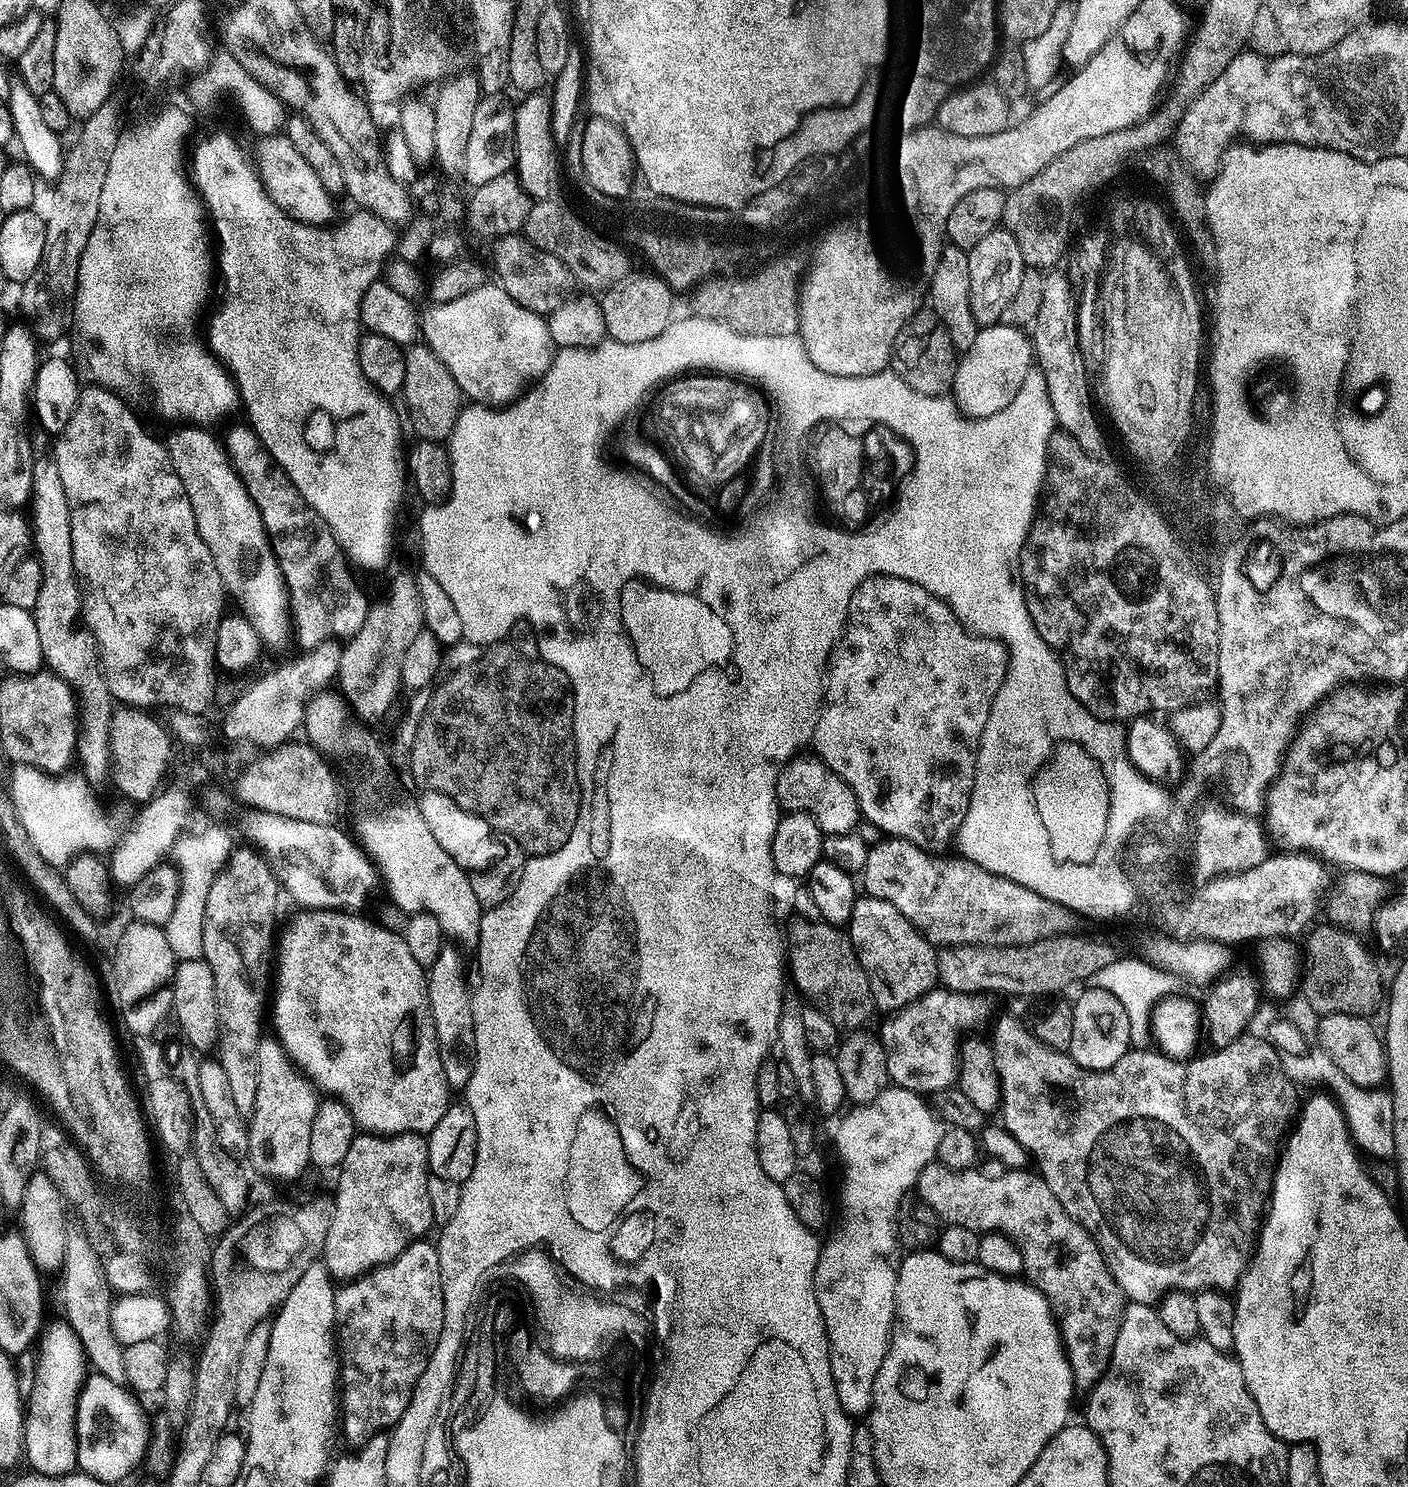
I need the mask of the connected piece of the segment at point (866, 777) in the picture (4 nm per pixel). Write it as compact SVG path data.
M867 576L850 598L844 633L828 658L824 703L820 706L820 717L812 731L811 747L816 747L813 749L821 762L830 770L834 770L838 778L845 780L850 790L854 790L860 815L865 821L869 820L874 827L881 828L889 837L908 840L919 848L939 853L943 849L940 847L955 837L962 826L962 818L966 818L976 773L976 751L980 745L982 730L986 730L986 718L990 718L990 706L1002 686L1007 669L1008 654L1004 645L998 640L969 632L952 613L952 608L945 600L938 599L922 586L910 582L906 576Z

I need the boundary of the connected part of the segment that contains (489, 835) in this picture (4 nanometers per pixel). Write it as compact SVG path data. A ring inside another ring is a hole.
M425 791L423 795L424 797L419 797L418 800L422 818L426 826L430 826L430 834L434 834L435 840L442 845L442 850L446 850L446 854L450 854L450 858L454 858L458 866L462 866L469 873L480 872L505 859L505 841L493 832L486 818L478 818L478 814L462 810L462 806L454 802L454 798L441 792Z

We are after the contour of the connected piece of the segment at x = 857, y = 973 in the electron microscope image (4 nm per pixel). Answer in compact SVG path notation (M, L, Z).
M793 919L793 924L786 928L786 968L792 971L792 980L796 983L795 991L805 1001L811 1002L819 1008L823 1016L828 1016L830 1022L841 1030L860 1030L874 1013L872 995L870 994L870 982L866 978L866 970L856 957L856 951L852 943L848 941L847 935L835 924L825 924L823 920L801 920Z

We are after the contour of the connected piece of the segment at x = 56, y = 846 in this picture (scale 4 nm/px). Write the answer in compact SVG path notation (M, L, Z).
M17 764L11 770L12 778L10 777L7 785L17 807L18 818L22 820L23 826L26 826L35 849L42 854L46 862L50 862L51 866L63 869L75 856L82 856L85 853L104 854L117 846L118 832L116 834L111 818L104 813L99 798L92 793L93 785L83 774L77 774L77 776L53 774L29 764Z

